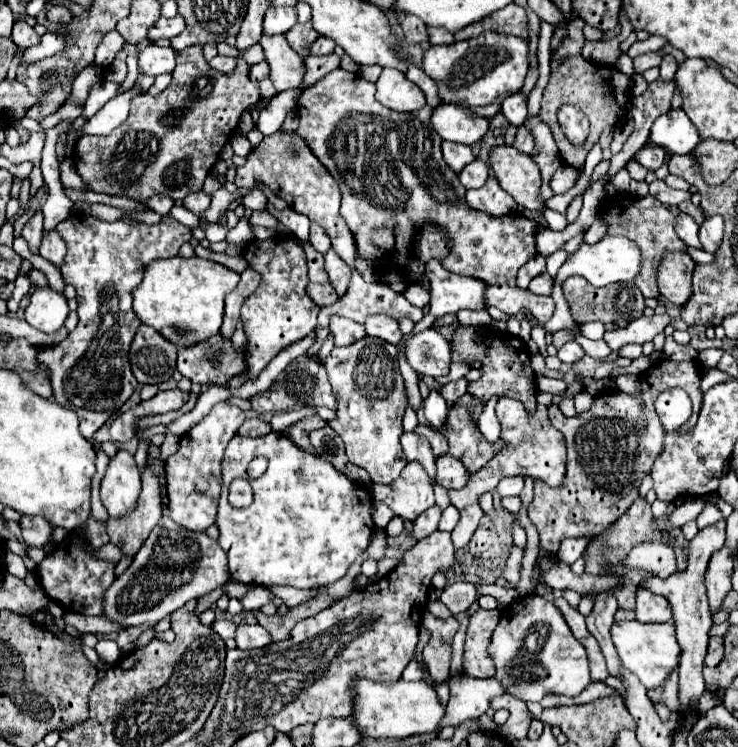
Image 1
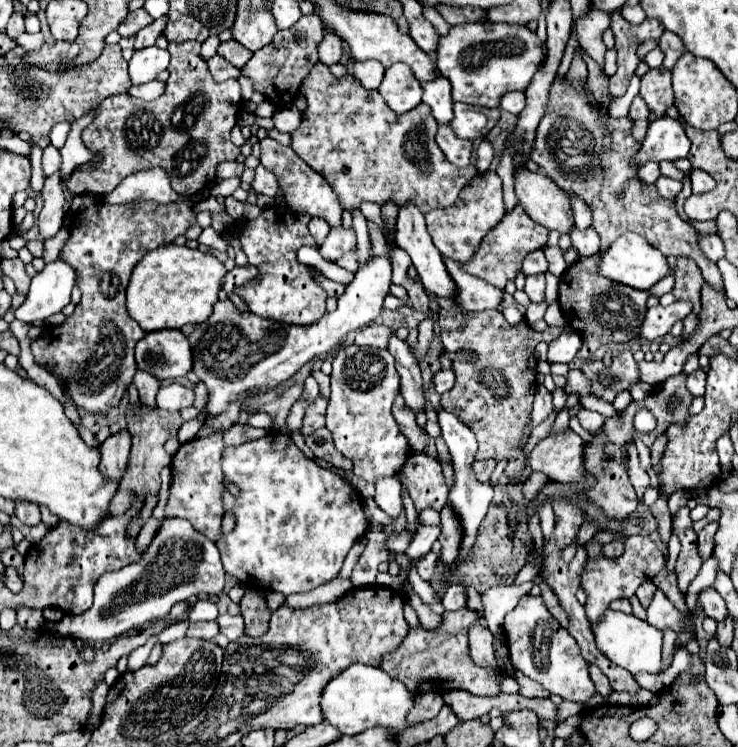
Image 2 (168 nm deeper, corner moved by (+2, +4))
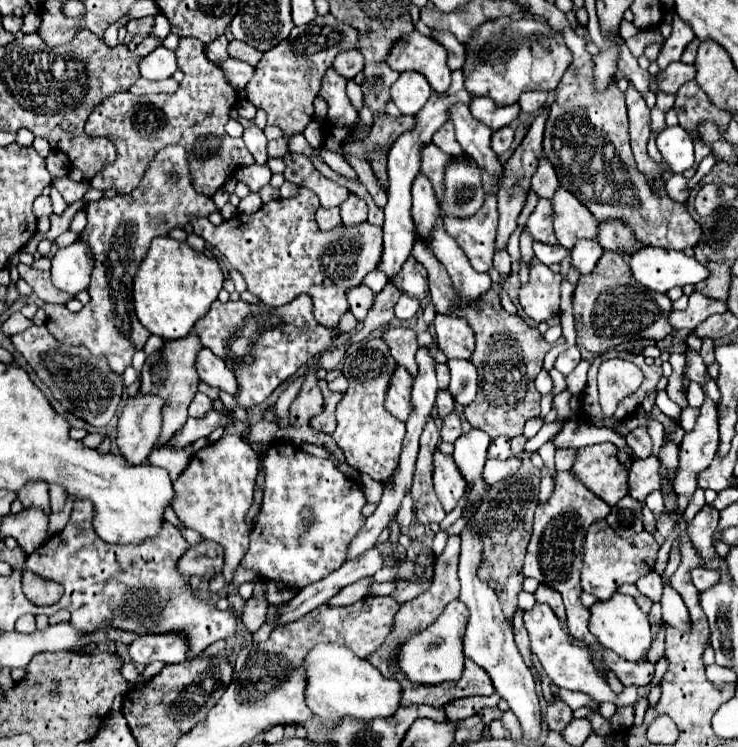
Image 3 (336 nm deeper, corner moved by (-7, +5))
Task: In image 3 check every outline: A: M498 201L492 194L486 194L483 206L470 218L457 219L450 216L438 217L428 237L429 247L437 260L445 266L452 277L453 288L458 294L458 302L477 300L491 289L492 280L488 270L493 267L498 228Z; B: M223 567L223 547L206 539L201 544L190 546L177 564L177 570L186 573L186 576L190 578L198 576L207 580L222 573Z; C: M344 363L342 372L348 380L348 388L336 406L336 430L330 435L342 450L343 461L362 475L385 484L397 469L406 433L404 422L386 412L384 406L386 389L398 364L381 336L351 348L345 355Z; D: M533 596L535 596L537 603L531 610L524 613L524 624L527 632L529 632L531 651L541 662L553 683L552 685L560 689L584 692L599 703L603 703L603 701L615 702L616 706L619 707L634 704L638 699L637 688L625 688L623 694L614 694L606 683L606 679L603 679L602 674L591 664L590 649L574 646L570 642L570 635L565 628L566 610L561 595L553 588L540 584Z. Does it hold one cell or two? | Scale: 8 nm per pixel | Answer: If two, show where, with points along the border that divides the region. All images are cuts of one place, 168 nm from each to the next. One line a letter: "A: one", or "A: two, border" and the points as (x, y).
A: two, border (442, 217), (442, 226), (456, 241), (470, 265), (476, 271), (487, 272)
B: one
C: one
D: two, border (537, 603), (545, 603), (564, 624)

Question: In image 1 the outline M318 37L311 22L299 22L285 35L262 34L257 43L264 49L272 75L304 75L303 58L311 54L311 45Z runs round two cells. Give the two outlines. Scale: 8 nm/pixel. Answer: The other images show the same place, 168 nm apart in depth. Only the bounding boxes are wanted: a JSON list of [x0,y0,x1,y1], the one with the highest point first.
[[285,22,319,58],[257,34,304,75]]

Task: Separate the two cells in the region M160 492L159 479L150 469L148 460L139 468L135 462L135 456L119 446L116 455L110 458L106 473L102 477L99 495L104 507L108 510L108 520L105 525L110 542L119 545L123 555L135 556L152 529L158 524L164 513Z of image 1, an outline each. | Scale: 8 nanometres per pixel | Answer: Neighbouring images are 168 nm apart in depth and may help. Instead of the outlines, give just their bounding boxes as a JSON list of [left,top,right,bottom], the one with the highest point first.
[[99,446,141,517],[105,460,163,556]]

